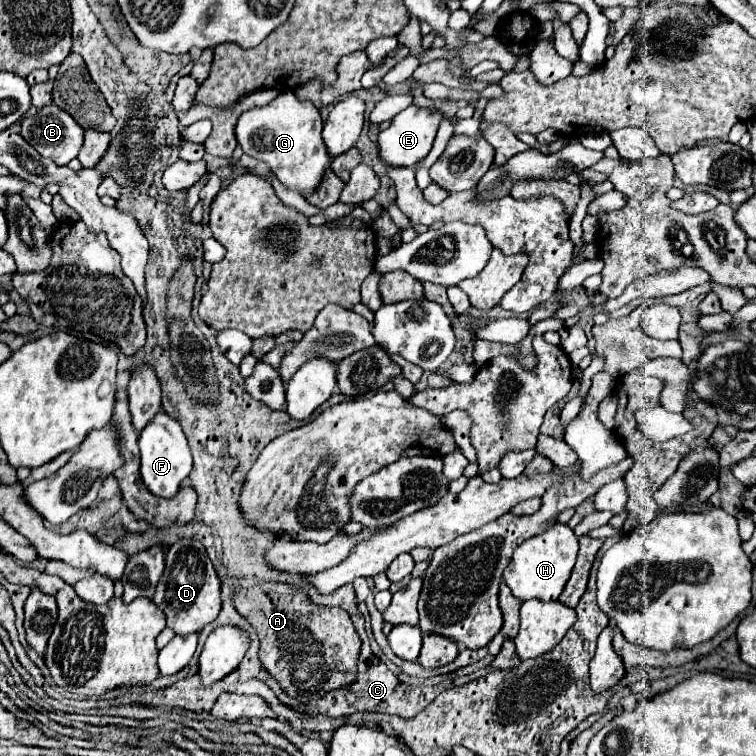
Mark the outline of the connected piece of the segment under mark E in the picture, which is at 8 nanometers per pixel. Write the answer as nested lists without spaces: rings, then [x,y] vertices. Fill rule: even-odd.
[[[410,105],[406,111],[398,113],[392,119],[392,125],[388,129],[380,131],[380,135],[378,135],[380,159],[384,161],[384,165],[388,165],[388,167],[412,167],[418,161],[422,161],[432,149],[432,143],[434,143],[434,137],[436,137],[436,131],[438,131],[438,125],[442,119],[444,119],[444,115],[440,111],[432,113],[432,111],[420,109],[416,105]]]

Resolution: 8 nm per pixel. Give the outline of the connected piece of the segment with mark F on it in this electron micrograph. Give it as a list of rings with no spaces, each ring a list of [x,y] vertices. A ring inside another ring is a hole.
[[[160,411],[152,419],[152,423],[148,423],[144,431],[140,433],[138,447],[140,447],[140,477],[144,485],[156,497],[172,499],[192,469],[192,453],[188,449],[182,427],[172,417],[168,417],[164,411]]]

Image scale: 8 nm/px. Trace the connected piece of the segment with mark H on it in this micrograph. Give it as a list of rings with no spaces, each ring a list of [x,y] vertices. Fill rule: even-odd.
[[[554,523],[546,533],[524,541],[516,551],[508,567],[504,569],[504,583],[510,587],[512,595],[520,601],[540,599],[540,601],[556,601],[570,577],[578,553],[578,537],[568,525]]]

